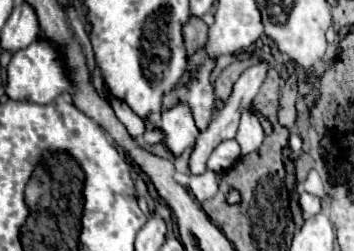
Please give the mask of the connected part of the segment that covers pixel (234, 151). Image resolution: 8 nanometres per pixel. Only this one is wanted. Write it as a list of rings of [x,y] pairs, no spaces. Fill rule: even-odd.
[[[227,140],[227,142],[221,142],[213,152],[211,152],[211,158],[207,162],[209,170],[213,172],[227,172],[231,166],[237,164],[237,160],[241,158],[241,148],[235,140]]]

